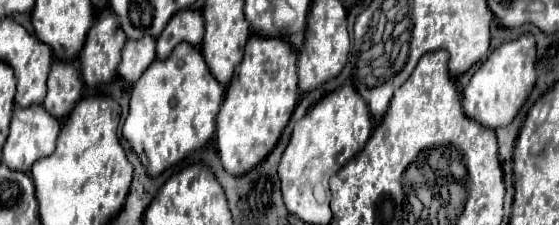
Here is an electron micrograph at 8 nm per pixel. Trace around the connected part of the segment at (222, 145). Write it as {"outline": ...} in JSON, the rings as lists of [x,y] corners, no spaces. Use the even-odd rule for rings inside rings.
{"outline":[[[251,36],[245,46],[243,62],[235,68],[217,114],[215,142],[225,170],[231,174],[245,174],[259,164],[277,144],[297,100],[297,54],[293,46],[283,38]]]}

